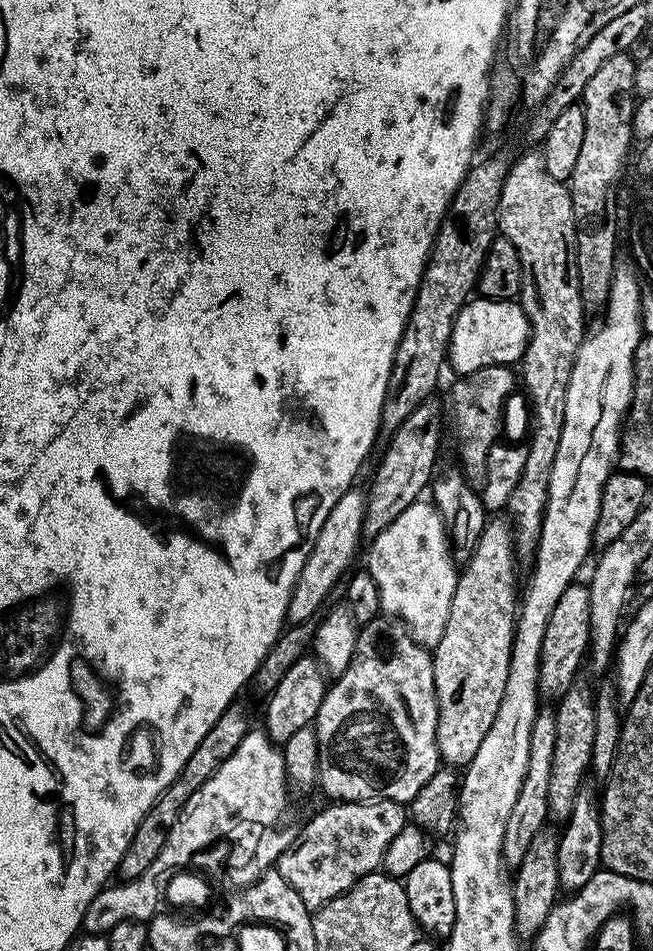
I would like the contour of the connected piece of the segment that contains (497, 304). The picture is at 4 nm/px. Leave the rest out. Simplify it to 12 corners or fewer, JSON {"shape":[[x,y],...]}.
{"shape":[[516,300],[462,306],[447,363],[460,376],[523,361],[528,319]]}

